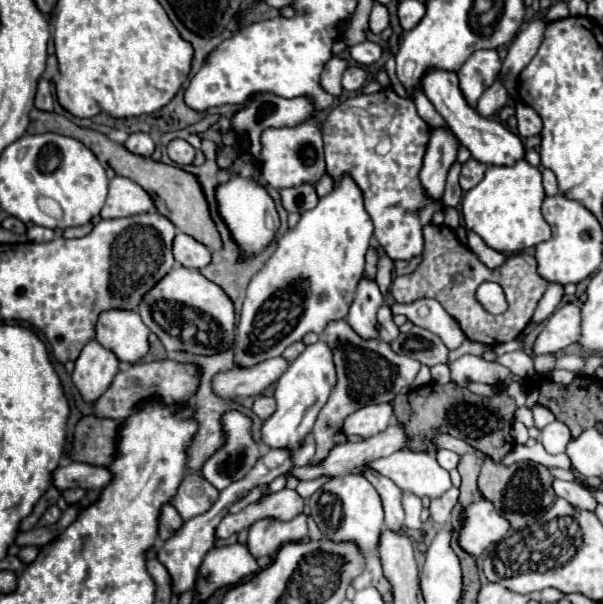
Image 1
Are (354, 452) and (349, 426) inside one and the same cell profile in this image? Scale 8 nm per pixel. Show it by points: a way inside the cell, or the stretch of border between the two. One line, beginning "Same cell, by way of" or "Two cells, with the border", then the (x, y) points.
Two cells, with the border (358, 439), (367, 439), (382, 433), (382, 431), (386, 431), (392, 424), (392, 421), (395, 420)

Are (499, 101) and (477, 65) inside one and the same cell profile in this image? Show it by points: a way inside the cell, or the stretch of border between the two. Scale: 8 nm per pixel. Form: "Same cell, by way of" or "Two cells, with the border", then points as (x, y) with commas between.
Two cells, with the border (475, 107), (482, 93), (497, 82)

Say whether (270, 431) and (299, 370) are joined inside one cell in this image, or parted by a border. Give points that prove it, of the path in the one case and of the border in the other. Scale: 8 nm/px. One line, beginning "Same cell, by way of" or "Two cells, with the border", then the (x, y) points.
Same cell, by way of (272, 425)

